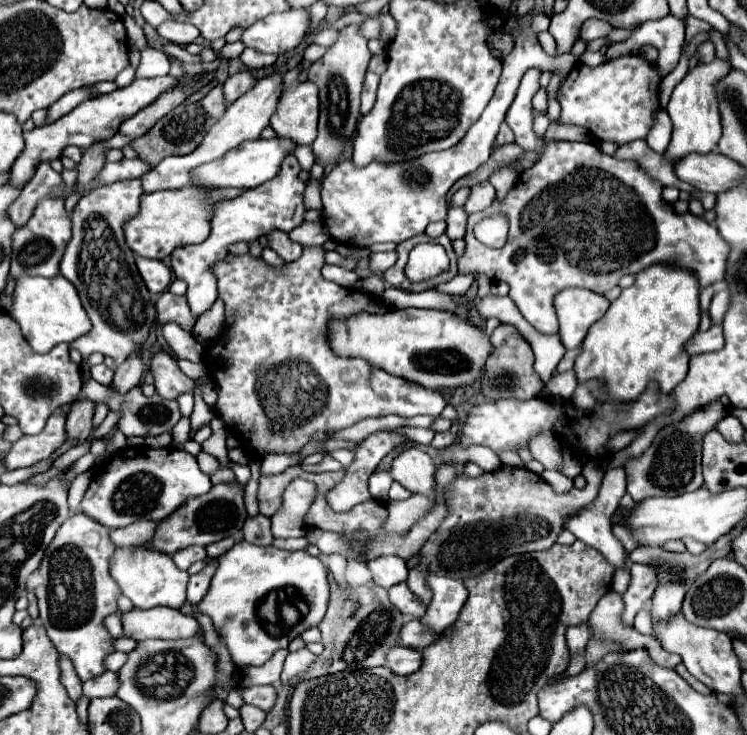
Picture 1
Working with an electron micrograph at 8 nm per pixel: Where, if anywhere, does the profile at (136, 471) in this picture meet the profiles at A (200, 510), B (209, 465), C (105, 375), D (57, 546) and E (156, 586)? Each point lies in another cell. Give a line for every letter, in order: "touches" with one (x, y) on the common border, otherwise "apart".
A: touches (184, 503)
B: touches (199, 468)
C: apart
D: touches (94, 519)
E: apart

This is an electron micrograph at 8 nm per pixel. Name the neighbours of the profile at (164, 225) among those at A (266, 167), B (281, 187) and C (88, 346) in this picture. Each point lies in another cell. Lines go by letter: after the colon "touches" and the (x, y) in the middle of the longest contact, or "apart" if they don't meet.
A: touches (198, 187)
B: touches (204, 239)
C: touches (126, 221)

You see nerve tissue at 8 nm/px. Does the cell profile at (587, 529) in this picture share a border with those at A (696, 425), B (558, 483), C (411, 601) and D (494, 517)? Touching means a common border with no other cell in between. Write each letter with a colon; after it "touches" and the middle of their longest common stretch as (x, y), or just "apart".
A: touches (625, 478)
B: apart
C: apart
D: touches (586, 505)

